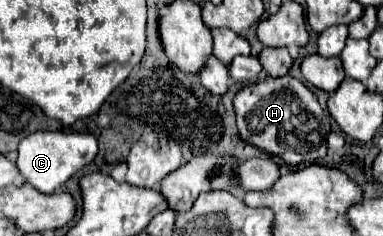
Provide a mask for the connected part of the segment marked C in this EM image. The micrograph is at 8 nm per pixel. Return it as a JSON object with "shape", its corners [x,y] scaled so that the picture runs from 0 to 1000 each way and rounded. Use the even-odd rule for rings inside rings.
{"shape":[[[89,559],[68,576],[47,610],[47,678],[42,703],[63,763],[84,780],[110,822],[146,814],[188,737],[198,737],[214,703],[235,695],[256,653],[256,610],[240,568],[198,568],[198,559]]]}

